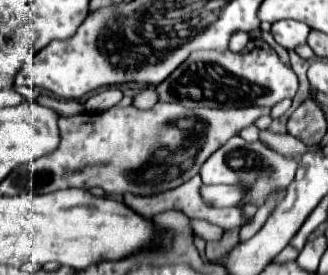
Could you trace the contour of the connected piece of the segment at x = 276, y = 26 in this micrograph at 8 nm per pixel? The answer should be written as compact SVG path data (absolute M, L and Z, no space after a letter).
M279 20L271 24L271 34L277 44L281 44L287 50L293 50L295 46L307 42L309 28L305 26L305 22L299 20Z

